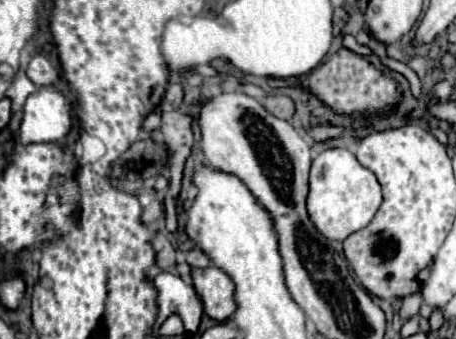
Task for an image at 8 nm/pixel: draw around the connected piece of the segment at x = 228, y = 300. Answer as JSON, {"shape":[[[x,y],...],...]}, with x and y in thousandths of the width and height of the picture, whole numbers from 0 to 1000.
{"shape":[[[476,788],[423,794],[423,841],[441,870],[450,923],[471,947],[493,947],[520,912],[515,841],[507,817]]]}

